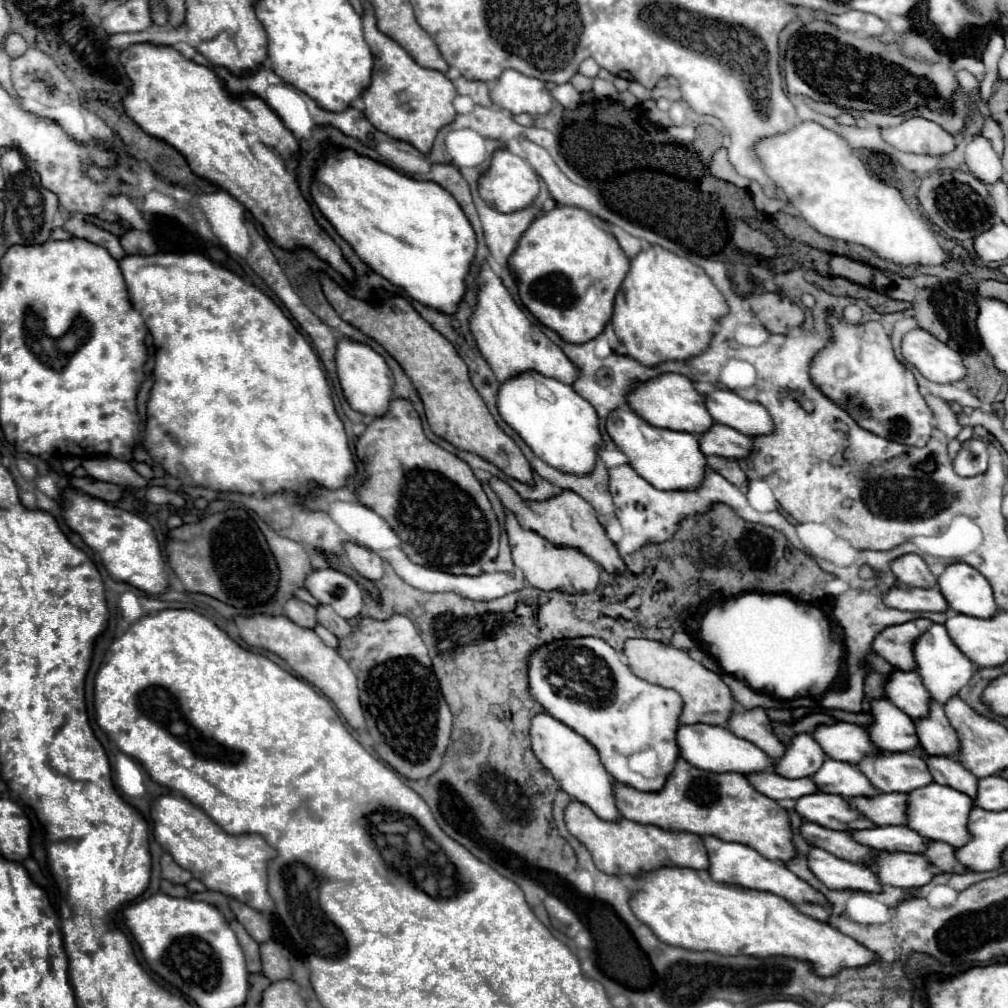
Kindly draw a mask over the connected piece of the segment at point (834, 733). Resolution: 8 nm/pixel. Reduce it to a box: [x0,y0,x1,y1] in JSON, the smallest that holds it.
[810,721,876,765]

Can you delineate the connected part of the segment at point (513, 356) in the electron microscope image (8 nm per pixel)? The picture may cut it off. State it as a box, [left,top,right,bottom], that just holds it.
[470,263,576,385]

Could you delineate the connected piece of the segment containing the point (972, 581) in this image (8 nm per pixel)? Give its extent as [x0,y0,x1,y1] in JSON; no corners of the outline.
[938,563,998,619]

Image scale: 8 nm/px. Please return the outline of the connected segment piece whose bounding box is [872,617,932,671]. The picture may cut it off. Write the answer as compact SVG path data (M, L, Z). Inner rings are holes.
M914 619L906 621L902 625L890 625L878 633L872 641L872 651L884 657L892 667L902 669L902 671L912 671L914 657L912 657L912 643L918 639L928 627L932 625L930 619Z

